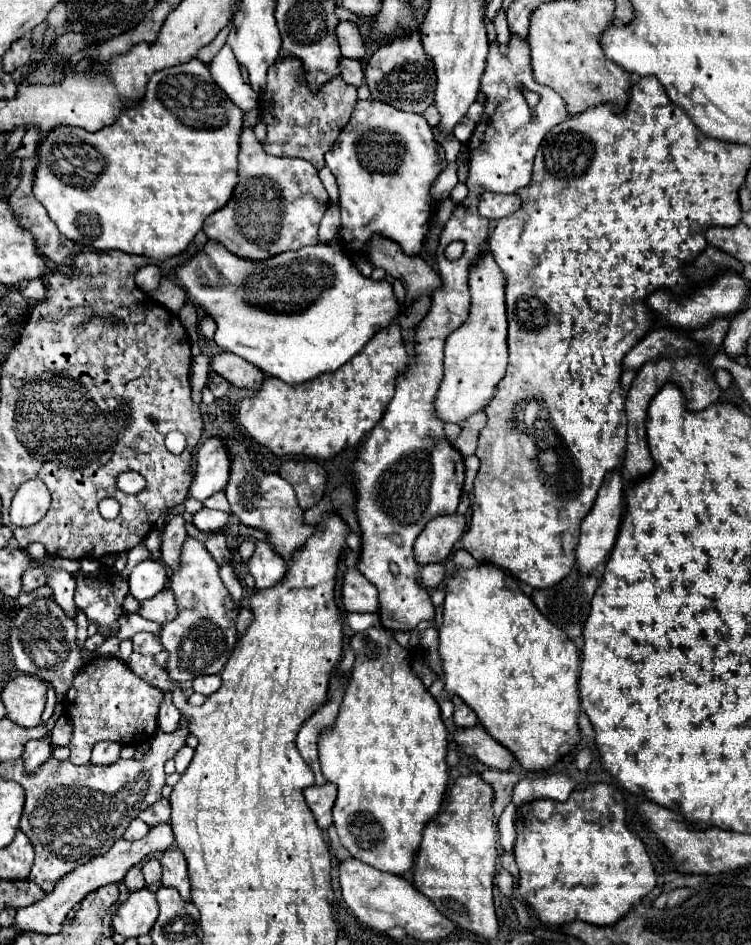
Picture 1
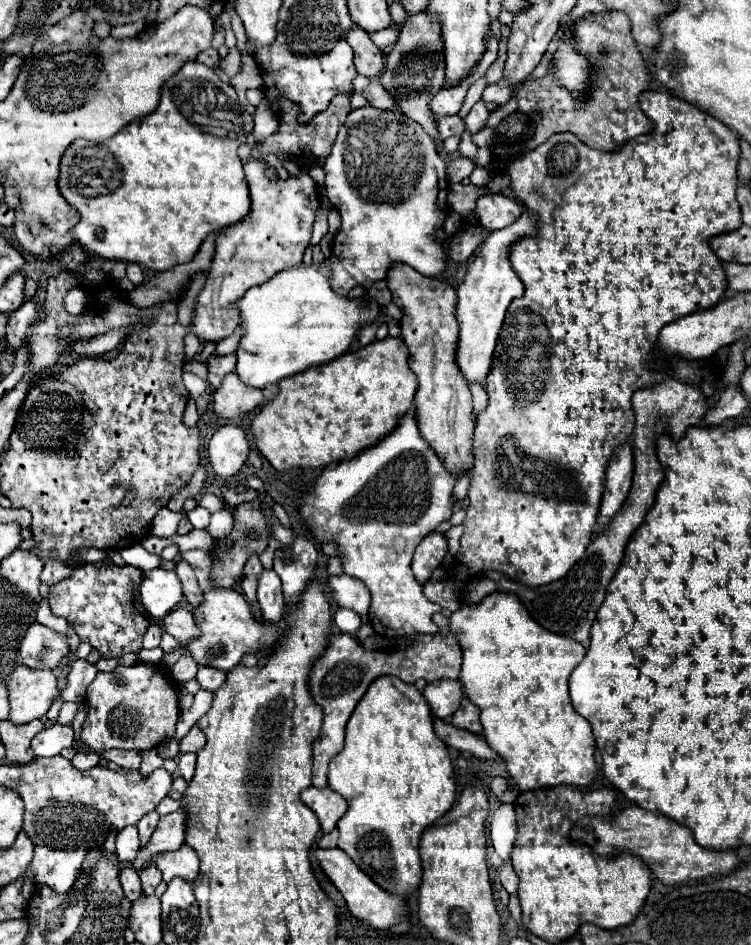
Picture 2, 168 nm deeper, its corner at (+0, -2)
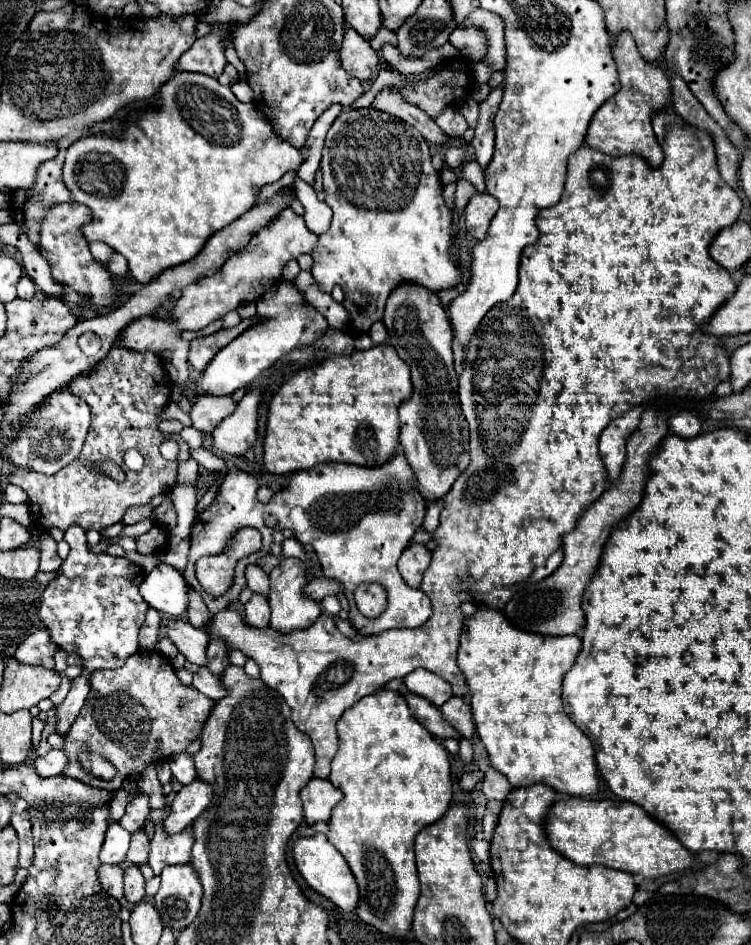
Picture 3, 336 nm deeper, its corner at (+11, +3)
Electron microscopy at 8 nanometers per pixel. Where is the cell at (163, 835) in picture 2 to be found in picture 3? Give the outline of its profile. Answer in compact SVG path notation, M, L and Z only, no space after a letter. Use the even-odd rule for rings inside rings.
M200 779L184 785L170 805L170 815L164 819L164 831L168 835L184 831L210 803L212 787Z

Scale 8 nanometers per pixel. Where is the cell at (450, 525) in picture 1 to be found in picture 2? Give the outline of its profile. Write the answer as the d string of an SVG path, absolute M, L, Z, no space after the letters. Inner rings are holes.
M431 532L415 550L411 570L415 574L415 580L419 584L425 584L431 580L433 570L441 564L441 560L447 554L447 540L439 532Z

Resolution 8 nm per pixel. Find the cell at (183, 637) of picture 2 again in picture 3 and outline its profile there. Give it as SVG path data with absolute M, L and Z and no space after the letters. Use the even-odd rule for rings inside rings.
M170 619L166 623L164 631L190 663L194 663L198 667L206 665L206 645L210 639L204 629L192 627L190 623L186 623L182 619Z

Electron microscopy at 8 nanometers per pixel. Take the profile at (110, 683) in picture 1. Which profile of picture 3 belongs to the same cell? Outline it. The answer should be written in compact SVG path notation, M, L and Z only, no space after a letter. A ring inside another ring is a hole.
M138 651L120 669L94 671L90 675L90 695L66 735L66 751L86 745L88 751L106 757L116 767L116 777L110 781L100 779L94 787L116 791L132 771L142 773L152 763L156 747L162 749L164 759L186 751L188 743L200 735L212 707L212 699L192 687L182 687L166 657L156 651Z

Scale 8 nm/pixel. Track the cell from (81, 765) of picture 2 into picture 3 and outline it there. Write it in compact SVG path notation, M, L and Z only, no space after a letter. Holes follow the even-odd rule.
M50 749L44 757L36 759L36 771L42 777L52 777L52 775L60 775L66 769L68 763L68 755L62 749Z

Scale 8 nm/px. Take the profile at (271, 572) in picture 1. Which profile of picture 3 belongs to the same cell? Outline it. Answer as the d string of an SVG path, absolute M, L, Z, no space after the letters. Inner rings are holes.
M254 593L252 599L244 605L246 609L246 623L254 627L266 627L270 623L270 607L262 593Z

